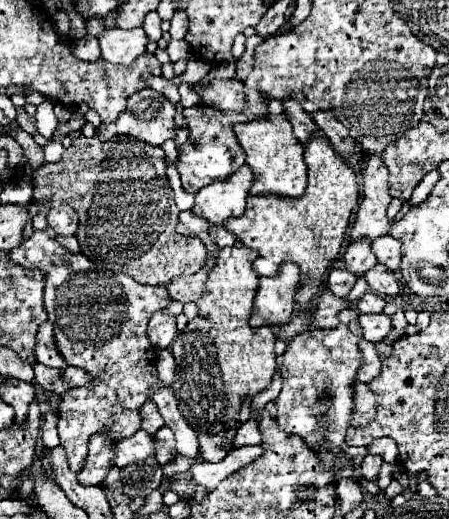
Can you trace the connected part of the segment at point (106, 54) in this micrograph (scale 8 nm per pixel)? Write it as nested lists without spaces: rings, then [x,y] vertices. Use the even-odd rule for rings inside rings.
[[[110,28],[98,36],[102,58],[112,64],[132,64],[142,52],[146,52],[146,34],[142,28],[118,30]]]

